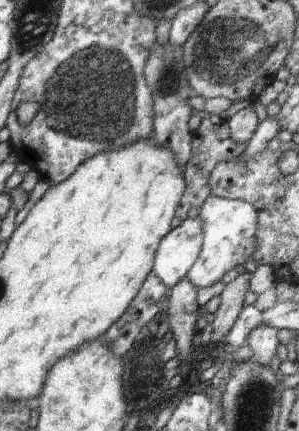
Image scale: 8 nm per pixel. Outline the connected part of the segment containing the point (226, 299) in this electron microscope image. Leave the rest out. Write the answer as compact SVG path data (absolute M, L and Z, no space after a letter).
M239 274L233 282L229 282L223 292L219 294L221 304L217 308L217 312L211 316L211 324L213 324L213 332L219 332L221 336L227 336L229 330L233 328L243 304L245 294L249 292L249 278L251 274Z

